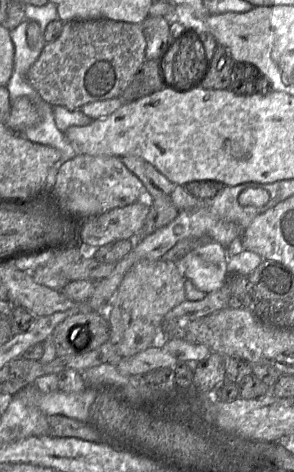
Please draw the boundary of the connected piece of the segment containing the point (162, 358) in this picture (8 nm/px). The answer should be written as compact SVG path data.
M152 346L134 356L119 359L114 366L122 374L143 376L157 369L174 370L180 363L162 348Z

